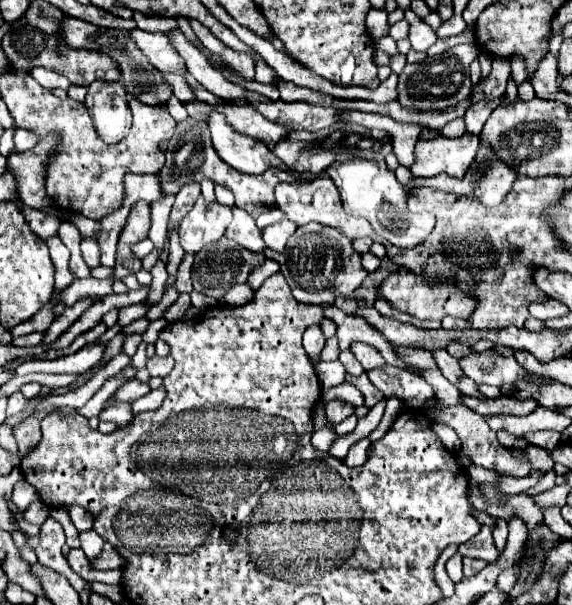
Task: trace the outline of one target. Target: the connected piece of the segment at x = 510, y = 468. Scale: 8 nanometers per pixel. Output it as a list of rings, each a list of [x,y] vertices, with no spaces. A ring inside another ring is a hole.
[[[411,349],[411,359],[403,359],[403,361],[415,365],[415,367],[423,373],[423,379],[433,387],[435,395],[439,397],[439,403],[433,407],[431,419],[437,421],[437,423],[449,425],[449,427],[453,427],[453,429],[457,431],[457,435],[459,435],[461,441],[463,441],[461,451],[459,451],[463,457],[471,459],[475,465],[481,465],[481,467],[485,467],[485,469],[499,471],[499,473],[509,475],[509,477],[527,477],[531,471],[539,471],[539,473],[543,473],[543,475],[545,475],[547,471],[553,471],[553,465],[555,465],[555,463],[553,463],[553,459],[549,459],[549,453],[547,453],[545,449],[539,449],[539,447],[529,445],[529,447],[525,449],[525,459],[517,459],[517,457],[511,455],[509,449],[501,447],[501,445],[497,443],[497,439],[495,439],[495,433],[493,433],[493,431],[489,429],[489,425],[485,423],[485,419],[483,419],[479,413],[471,411],[469,407],[465,407],[465,405],[459,401],[459,389],[457,389],[453,383],[449,383],[449,381],[441,375],[441,371],[435,367],[435,361],[433,361],[431,351],[427,351],[427,349]]]

